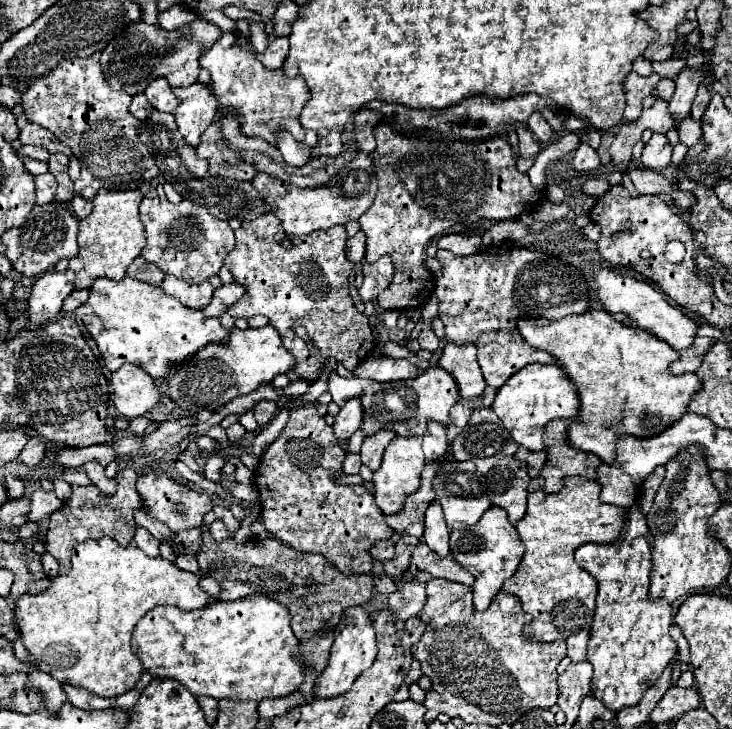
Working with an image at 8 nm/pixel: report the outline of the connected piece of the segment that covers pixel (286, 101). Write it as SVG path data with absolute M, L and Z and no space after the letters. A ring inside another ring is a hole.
M224 33L210 51L200 57L200 65L212 73L214 93L224 109L234 109L240 115L244 135L260 137L270 145L276 145L276 133L286 129L296 141L304 141L304 129L298 121L302 107L306 105L308 87L300 77L286 77L284 71L268 71L252 53L236 45L236 33Z

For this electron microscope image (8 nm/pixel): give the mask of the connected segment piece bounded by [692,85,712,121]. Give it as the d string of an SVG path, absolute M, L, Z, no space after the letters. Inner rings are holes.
M702 85L702 87L698 87L698 93L696 93L696 99L694 99L694 103L692 103L692 117L694 119L702 119L702 115L704 115L704 111L706 111L706 107L708 107L708 103L710 103L710 91Z

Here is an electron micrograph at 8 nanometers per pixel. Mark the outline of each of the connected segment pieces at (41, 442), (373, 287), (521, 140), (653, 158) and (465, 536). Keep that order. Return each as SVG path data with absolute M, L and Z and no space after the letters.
M32 437L30 441L28 441L28 447L20 453L20 461L24 463L24 465L38 465L44 457L46 457L46 451L48 451L48 447L46 447L46 439L38 439L38 437Z
M388 255L380 257L376 263L362 263L362 273L364 273L364 283L360 287L360 297L362 301L372 301L378 297L380 291L384 291L392 283L394 275L394 265Z
M516 123L516 133L518 133L518 149L522 157L536 157L540 153L540 145L526 127L526 123Z
M654 133L650 143L644 147L640 161L646 169L662 171L662 169L666 169L670 165L670 157L672 157L670 141L662 133Z
M490 507L476 525L460 529L460 531L452 531L450 535L450 547L452 547L452 557L468 571L472 571L472 575L476 577L476 583L472 585L472 593L474 593L474 607L476 611L484 611L490 607L492 599L500 593L502 583L514 575L514 571L518 569L522 557L524 557L524 543L520 541L520 535L516 531L516 527L508 521L508 515L502 507Z

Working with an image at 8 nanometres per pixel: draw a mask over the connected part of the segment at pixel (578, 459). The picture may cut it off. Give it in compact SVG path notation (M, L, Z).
M556 419L548 423L546 433L546 453L548 461L540 475L544 477L546 493L558 493L564 487L566 477L582 475L588 479L596 479L596 469L602 459L594 453L578 451L568 443L568 419Z

